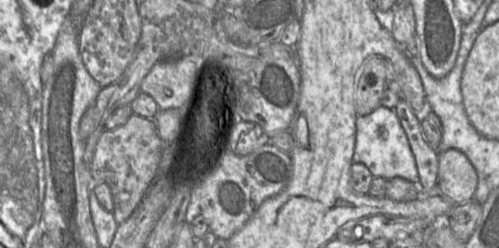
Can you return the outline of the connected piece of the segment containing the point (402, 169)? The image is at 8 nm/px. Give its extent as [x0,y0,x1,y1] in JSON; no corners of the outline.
[353,105,419,185]

